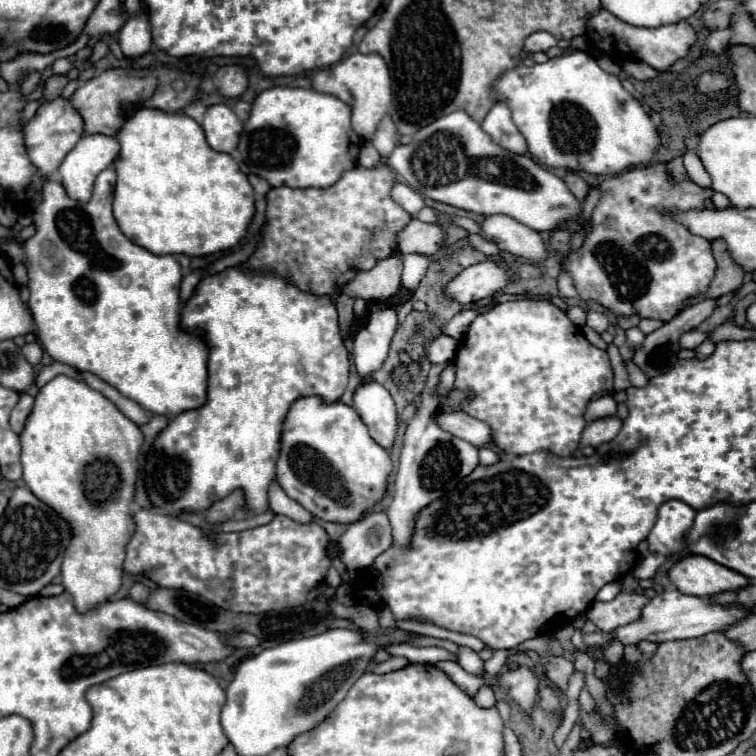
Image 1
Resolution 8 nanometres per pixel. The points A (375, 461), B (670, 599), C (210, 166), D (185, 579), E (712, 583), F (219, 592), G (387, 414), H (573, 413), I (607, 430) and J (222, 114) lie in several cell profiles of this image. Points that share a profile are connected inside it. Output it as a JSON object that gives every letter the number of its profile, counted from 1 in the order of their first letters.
{"A":1,"B":2,"C":3,"D":4,"E":5,"F":4,"G":6,"H":7,"I":8,"J":9}

